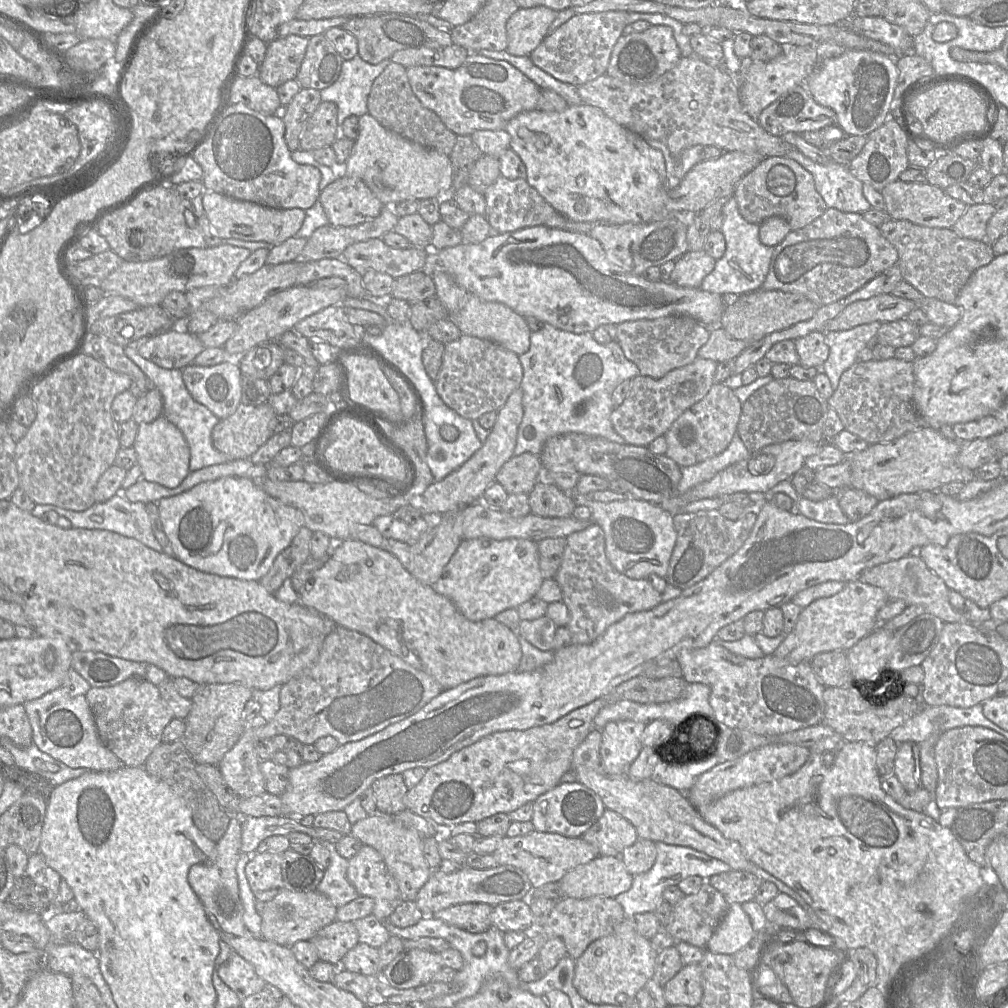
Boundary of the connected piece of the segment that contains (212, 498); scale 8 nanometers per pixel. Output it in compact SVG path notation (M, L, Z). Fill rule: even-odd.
M224 477L202 482L190 490L157 502L163 531L174 550L174 557L202 572L241 580L259 581L276 556L288 547L304 526L302 512L268 495L258 481L246 477Z

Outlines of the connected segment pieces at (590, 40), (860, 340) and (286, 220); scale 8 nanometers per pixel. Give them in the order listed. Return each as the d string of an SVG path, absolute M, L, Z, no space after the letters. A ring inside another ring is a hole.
M626 11L575 14L547 35L529 57L535 66L553 78L580 86L606 74L612 50L628 24Z
M871 322L845 331L825 332L825 342L829 356L820 368L830 382L833 390L839 385L840 377L858 360L858 354L867 347L871 338L877 335L880 322Z
M205 191L202 201L209 222L215 228L217 236L222 239L278 245L294 237L305 219L305 210L299 208L273 209L212 191Z

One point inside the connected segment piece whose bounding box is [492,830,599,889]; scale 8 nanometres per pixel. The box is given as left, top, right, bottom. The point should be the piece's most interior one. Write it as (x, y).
(544, 857)

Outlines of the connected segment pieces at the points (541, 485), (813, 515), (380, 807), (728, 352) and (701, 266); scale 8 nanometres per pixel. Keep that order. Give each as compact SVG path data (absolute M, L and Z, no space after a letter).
M541 479L528 494L531 513L540 517L572 516L576 504L552 482Z
M835 495L821 501L812 501L806 497L801 497L798 501L797 512L821 523L843 525L851 522L843 513Z
M402 774L379 778L371 785L378 814L393 816L406 810L403 798L408 792Z
M721 326L708 328L709 339L699 349L698 358L714 360L717 363L732 361L749 346L747 342L731 337Z
M704 250L687 251L675 260L675 267L670 275L670 282L682 287L700 288L703 279L713 271L715 263L716 260Z

